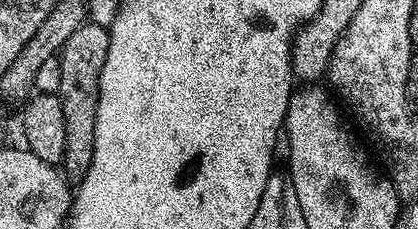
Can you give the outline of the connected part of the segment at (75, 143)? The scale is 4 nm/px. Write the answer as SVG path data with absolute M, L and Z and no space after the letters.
M87 20L62 45L58 63L60 64L60 88L57 96L64 108L64 156L60 163L65 177L71 183L77 184L88 176L88 168L92 168L92 152L96 148L96 108L98 107L98 93L100 92L100 72L104 72L104 56L108 56L110 32L107 27Z

